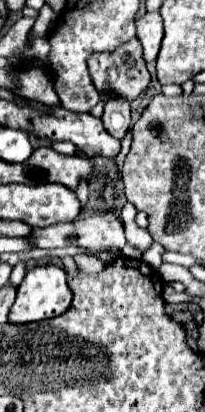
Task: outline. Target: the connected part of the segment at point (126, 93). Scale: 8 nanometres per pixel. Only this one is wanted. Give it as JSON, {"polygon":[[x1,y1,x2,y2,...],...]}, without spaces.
{"polygon":[[132,38,126,44,122,44,112,54,100,52,100,54,90,56,88,58,88,70,90,70,90,76,94,80,94,86,98,88,100,94,114,92,120,98,130,100,130,102,150,84,150,72,146,70,146,62,142,58,142,46,140,46,140,42,136,38]]}

